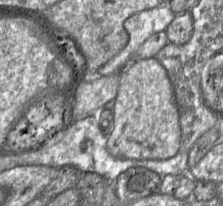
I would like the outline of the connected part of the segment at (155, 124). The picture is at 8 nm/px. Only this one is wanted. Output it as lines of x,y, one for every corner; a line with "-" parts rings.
155,58
131,59
121,71
114,105
114,129
107,140
108,152
116,158
163,160
180,149
181,127
172,82

